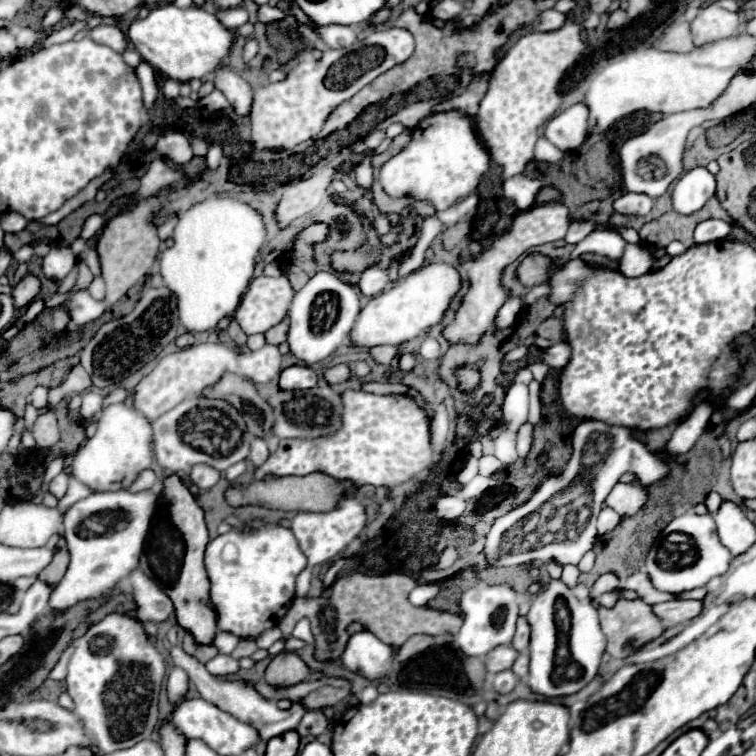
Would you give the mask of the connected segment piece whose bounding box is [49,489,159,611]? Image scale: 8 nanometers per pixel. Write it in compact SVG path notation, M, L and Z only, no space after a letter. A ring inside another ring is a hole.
M125 489L117 493L91 493L67 511L63 525L71 563L51 595L49 603L53 609L63 611L79 601L101 597L137 567L157 497L157 491L129 493Z

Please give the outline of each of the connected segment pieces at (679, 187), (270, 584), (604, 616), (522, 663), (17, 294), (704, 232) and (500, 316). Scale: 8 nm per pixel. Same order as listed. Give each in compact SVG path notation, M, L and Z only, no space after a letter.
M693 167L683 177L679 177L673 187L673 209L681 215L699 211L715 195L715 187L715 175L709 173L707 167Z
M251 521L249 529L231 529L207 545L205 567L211 581L211 601L217 615L217 631L229 631L241 639L257 639L285 617L295 599L297 575L307 567L293 531L279 523Z
M619 599L613 609L599 607L599 619L607 637L607 653L617 659L629 657L663 633L663 623L651 613L651 605L641 599Z
M519 653L517 661L513 663L513 671L519 679L525 679L529 675L529 653Z
M25 275L13 289L13 299L15 299L15 307L27 307L35 295L39 293L41 283L35 275Z
M707 219L707 221L697 225L694 231L694 240L696 244L709 243L709 241L715 241L715 239L721 241L729 235L729 231L731 231L729 223L719 221L719 219Z
M513 297L511 301L507 301L503 309L497 313L497 327L507 329L509 325L513 325L521 309L523 309L523 297Z

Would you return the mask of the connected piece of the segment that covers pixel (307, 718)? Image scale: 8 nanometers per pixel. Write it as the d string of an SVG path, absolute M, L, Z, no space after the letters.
M305 713L303 715L303 719L301 719L301 725L299 725L299 729L297 729L297 733L301 735L301 737L305 737L305 735L313 735L313 737L319 737L323 731L327 731L327 727L329 727L329 723L331 723L333 719L329 719L325 713Z

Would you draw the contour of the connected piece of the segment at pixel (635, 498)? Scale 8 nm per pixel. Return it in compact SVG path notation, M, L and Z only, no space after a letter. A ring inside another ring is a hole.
M617 483L611 493L607 495L607 505L611 509L615 509L621 517L627 517L627 515L635 515L647 501L647 493L641 489L641 487L635 487L635 485L629 485L629 483Z

